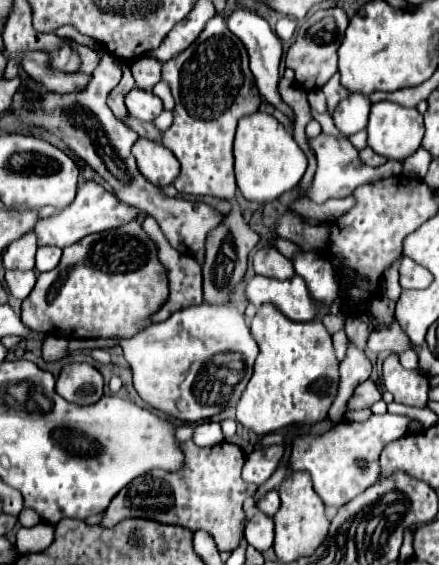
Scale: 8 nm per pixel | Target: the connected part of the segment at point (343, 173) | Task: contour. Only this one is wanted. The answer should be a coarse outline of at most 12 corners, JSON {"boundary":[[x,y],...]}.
{"boundary":[[308,138],[318,164],[310,198],[346,198],[396,176],[402,164],[370,168],[348,138]]}

